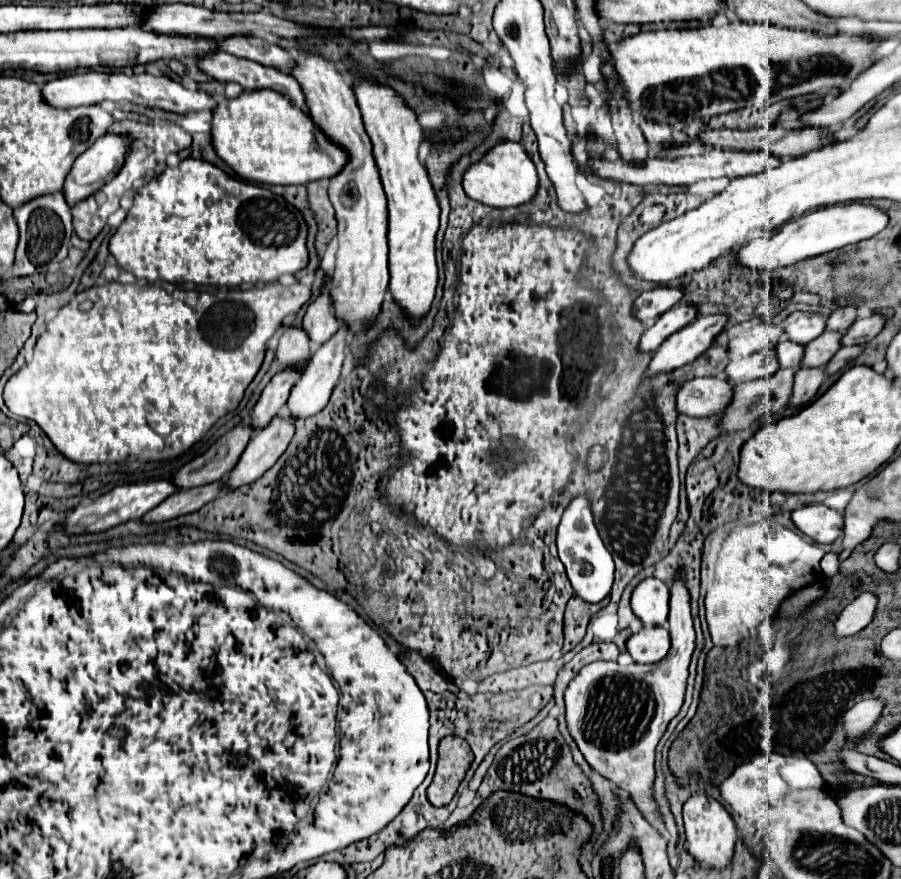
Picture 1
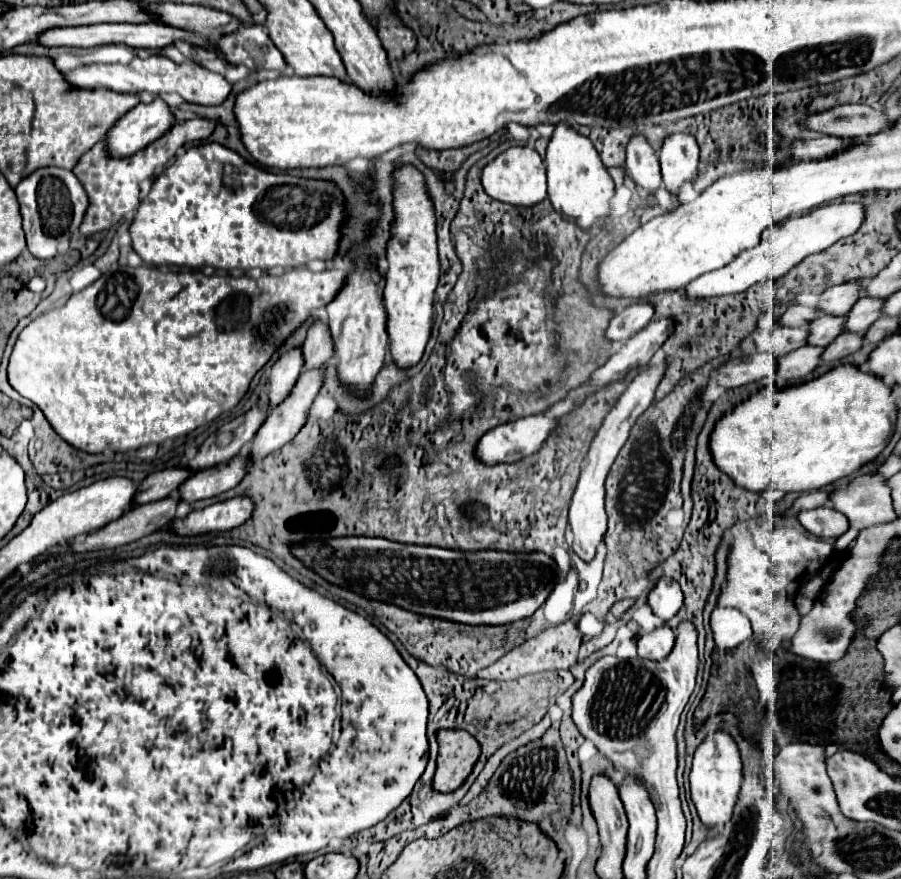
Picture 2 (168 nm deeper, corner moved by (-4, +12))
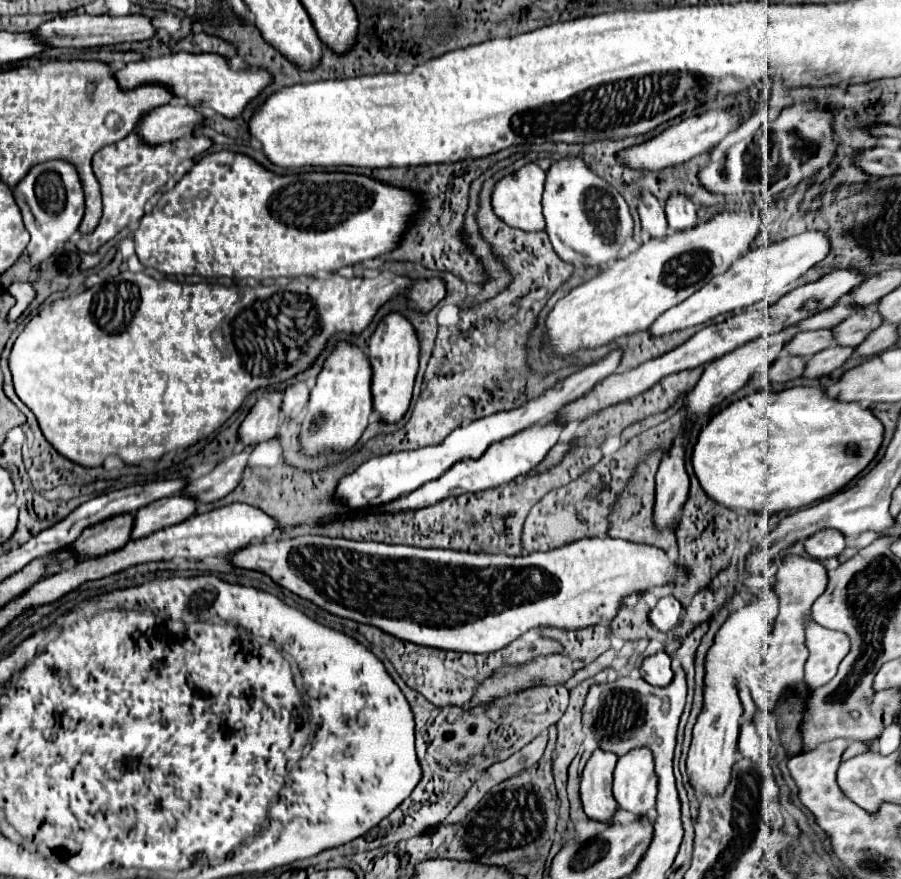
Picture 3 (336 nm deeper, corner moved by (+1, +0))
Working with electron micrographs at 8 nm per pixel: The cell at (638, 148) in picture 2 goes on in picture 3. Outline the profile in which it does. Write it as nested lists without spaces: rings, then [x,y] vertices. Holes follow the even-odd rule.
[[[643,192],[639,198],[639,216],[641,226],[651,238],[663,238],[667,236],[667,218],[663,206],[657,202],[657,198],[651,192]]]

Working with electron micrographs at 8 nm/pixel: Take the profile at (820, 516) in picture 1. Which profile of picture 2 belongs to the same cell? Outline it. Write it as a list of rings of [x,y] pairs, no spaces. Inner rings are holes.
[[[828,506],[800,510],[798,520],[808,532],[812,532],[814,536],[818,536],[822,540],[834,540],[848,530],[848,520],[844,520],[844,516],[840,516],[840,512],[836,512],[834,508],[828,508]]]

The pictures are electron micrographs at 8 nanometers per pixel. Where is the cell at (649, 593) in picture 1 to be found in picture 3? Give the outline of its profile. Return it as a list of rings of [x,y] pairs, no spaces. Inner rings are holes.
[[[665,596],[657,602],[657,606],[651,610],[649,618],[653,622],[653,626],[657,626],[661,632],[669,632],[673,630],[683,614],[683,606],[675,596]]]

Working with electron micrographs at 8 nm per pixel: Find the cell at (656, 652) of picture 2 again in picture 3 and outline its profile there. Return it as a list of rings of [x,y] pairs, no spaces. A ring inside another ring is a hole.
[[[657,652],[653,656],[647,656],[639,668],[645,682],[651,686],[667,686],[673,680],[671,670],[671,658],[667,652]]]

